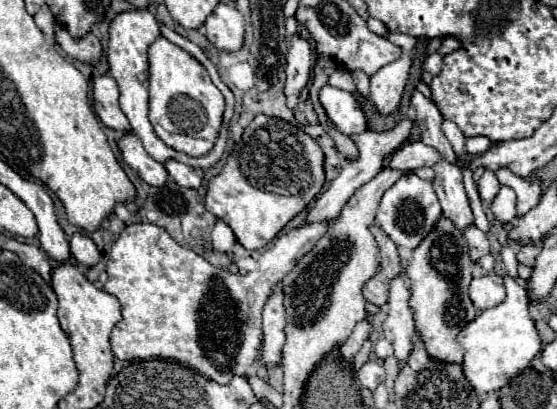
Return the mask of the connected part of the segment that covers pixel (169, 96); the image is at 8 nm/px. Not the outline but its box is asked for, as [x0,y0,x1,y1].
[149,36,223,156]

